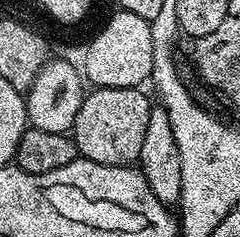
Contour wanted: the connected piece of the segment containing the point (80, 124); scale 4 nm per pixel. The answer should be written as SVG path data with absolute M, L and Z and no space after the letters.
M95 87L84 96L81 111L77 111L77 119L69 131L70 136L75 138L75 146L82 160L92 161L98 165L128 167L138 162L153 106L152 98L147 98L143 92L142 88Z

